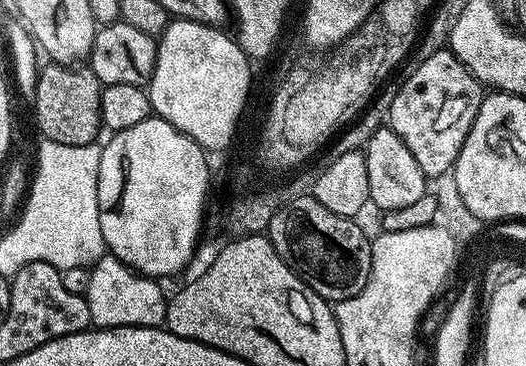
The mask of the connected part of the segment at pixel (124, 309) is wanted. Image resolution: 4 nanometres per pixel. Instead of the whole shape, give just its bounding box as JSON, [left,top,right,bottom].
[84,255,167,329]

